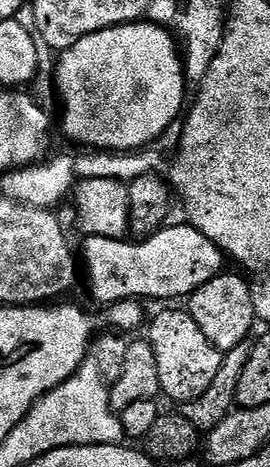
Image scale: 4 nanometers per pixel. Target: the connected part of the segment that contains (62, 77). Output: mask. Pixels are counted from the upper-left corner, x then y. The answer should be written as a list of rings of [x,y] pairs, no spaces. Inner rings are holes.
[[[141,20],[125,26],[106,28],[90,36],[82,36],[78,44],[59,55],[56,86],[64,101],[64,134],[72,142],[92,152],[127,152],[140,150],[160,138],[181,117],[186,87],[185,61],[172,31],[155,22]]]

